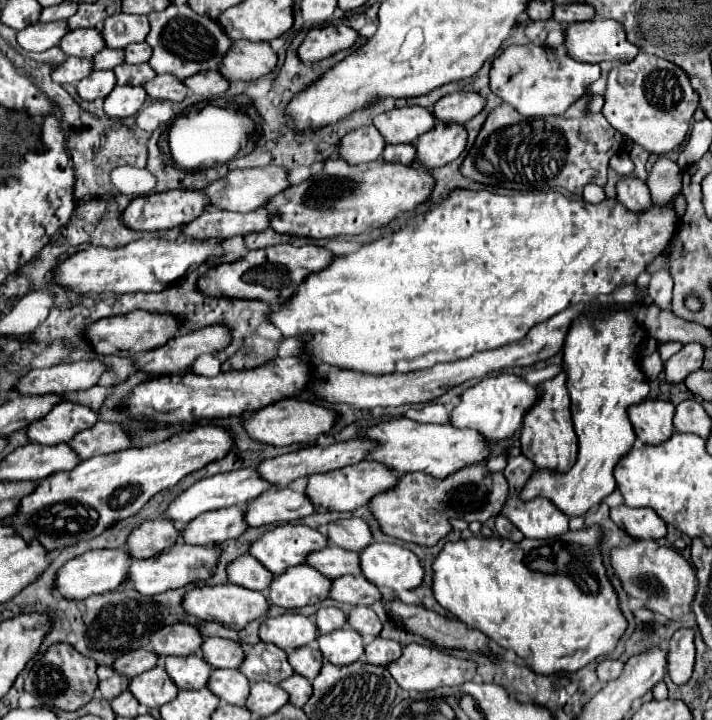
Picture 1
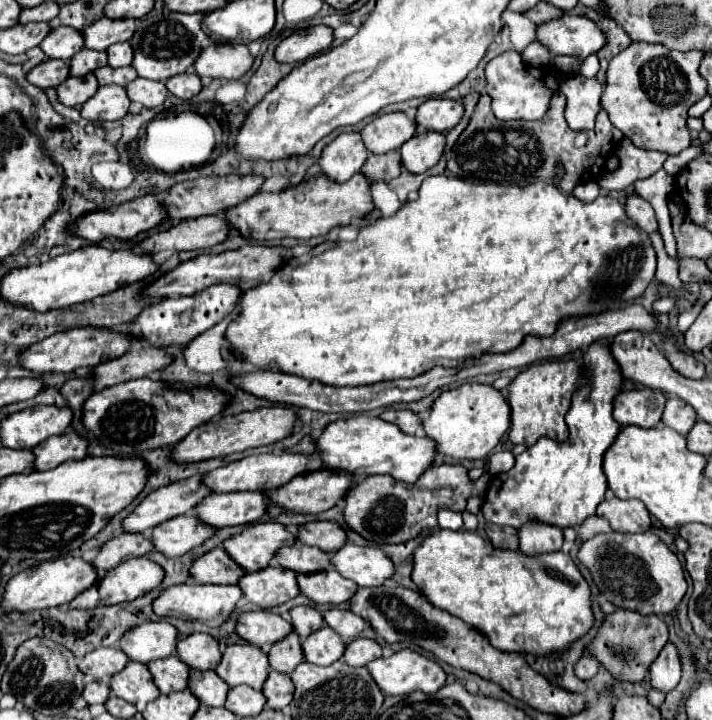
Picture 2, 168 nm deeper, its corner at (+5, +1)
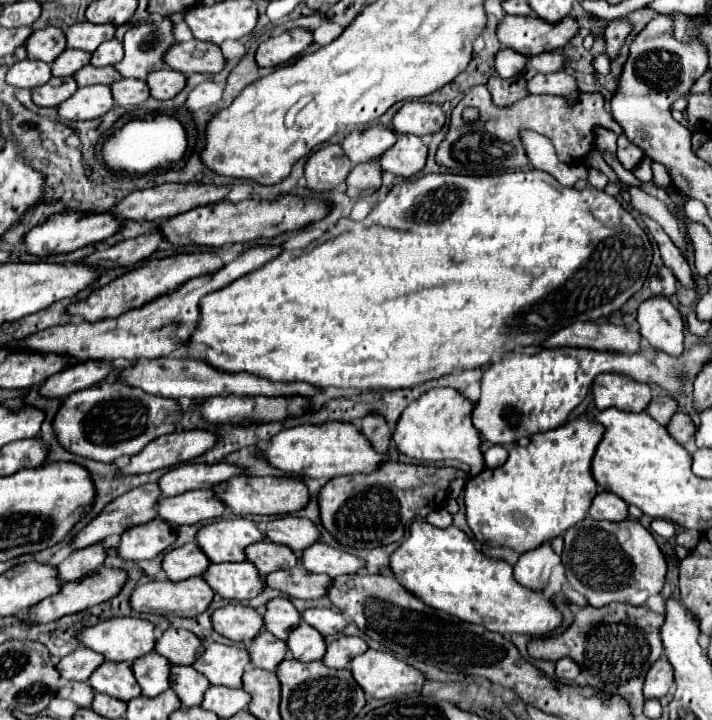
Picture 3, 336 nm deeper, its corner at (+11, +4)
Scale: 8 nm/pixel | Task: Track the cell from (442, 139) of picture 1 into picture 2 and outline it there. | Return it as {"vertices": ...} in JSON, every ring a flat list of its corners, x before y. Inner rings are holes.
{"vertices":[[422,130,420,134,412,136,406,144,402,144,400,148,402,166,412,174,422,174,440,160,444,146,446,146,444,134]]}

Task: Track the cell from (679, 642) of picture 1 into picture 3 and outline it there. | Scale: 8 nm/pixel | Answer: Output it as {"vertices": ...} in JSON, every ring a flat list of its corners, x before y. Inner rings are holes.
{"vertices":[[662,655,646,673,646,681,644,681,644,697,646,699,660,699,668,693,670,683,674,679,672,667,668,665,668,659]]}

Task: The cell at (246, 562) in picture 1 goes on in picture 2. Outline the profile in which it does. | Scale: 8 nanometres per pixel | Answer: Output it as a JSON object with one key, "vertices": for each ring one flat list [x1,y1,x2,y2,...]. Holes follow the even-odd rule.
{"vertices":[[212,548,190,566,190,578,202,584,236,584,242,574,244,572,222,552,222,548]]}

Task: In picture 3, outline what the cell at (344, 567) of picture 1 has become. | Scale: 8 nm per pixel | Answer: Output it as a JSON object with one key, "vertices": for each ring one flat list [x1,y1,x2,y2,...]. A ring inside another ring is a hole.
{"vertices":[[260,541,246,547,246,557,256,565,262,575,268,575,278,569,294,569,300,563,298,553,284,545,276,545,272,541]]}

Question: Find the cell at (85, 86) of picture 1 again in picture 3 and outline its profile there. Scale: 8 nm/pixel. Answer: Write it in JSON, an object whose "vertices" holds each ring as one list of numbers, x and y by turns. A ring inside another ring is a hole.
{"vertices":[[52,77,46,85,32,91,32,99,40,107,58,107,62,101,76,93,78,85,74,77]]}

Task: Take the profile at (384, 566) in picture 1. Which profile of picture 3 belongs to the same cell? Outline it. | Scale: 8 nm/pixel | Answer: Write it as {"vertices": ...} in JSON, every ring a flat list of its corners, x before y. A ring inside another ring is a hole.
{"vertices":[[314,543,312,547,302,551,300,565,310,573,326,573,334,579,340,575,360,573,360,569,366,567,366,561,348,551,334,549,326,543]]}

